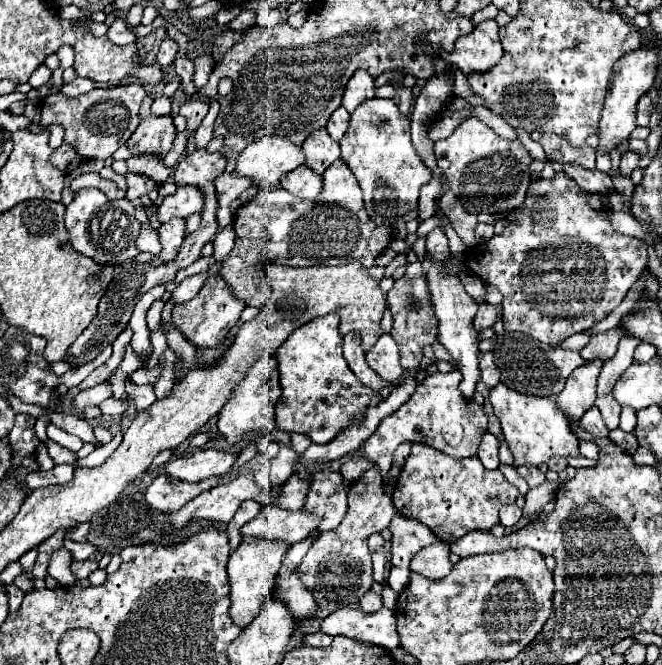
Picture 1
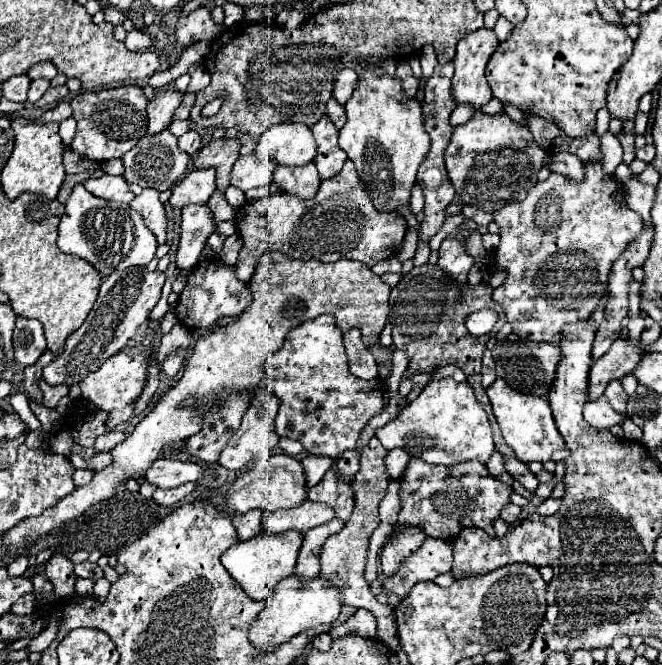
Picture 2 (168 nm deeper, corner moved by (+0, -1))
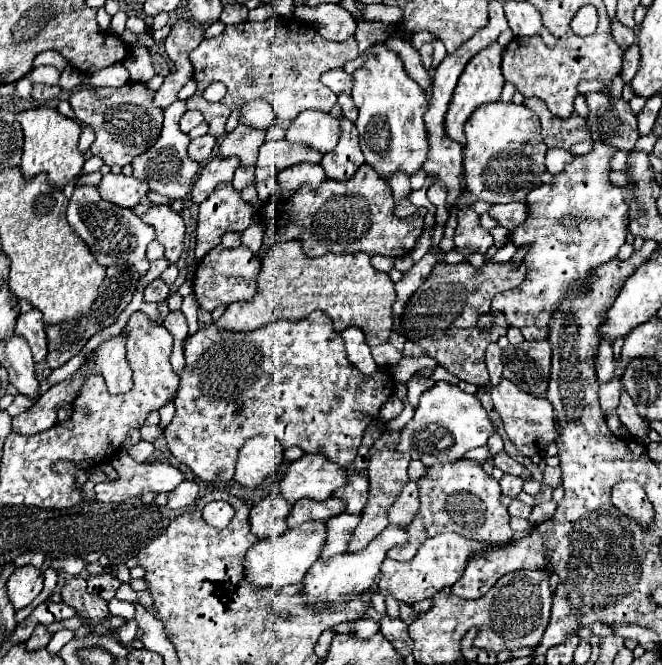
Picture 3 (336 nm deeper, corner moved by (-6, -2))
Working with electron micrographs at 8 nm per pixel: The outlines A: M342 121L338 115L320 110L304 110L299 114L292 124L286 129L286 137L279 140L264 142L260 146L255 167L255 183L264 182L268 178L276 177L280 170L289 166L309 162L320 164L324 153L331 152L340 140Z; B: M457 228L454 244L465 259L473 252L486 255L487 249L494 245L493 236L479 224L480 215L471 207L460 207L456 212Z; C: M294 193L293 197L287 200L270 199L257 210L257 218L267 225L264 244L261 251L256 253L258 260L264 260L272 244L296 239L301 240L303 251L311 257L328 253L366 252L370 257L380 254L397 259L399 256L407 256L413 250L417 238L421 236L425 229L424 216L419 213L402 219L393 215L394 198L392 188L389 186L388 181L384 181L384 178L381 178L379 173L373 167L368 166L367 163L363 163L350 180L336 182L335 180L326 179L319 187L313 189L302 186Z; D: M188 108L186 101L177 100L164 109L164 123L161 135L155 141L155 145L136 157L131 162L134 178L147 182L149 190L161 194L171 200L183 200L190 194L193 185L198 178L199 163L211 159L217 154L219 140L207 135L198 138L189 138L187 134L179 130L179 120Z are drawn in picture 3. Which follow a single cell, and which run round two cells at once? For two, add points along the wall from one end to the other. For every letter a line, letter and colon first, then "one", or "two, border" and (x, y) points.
A: two, border (285, 137), (291, 141), (313, 146), (324, 152)
B: one
C: one
D: two, border (192, 139), (188, 143), (187, 155), (198, 163)

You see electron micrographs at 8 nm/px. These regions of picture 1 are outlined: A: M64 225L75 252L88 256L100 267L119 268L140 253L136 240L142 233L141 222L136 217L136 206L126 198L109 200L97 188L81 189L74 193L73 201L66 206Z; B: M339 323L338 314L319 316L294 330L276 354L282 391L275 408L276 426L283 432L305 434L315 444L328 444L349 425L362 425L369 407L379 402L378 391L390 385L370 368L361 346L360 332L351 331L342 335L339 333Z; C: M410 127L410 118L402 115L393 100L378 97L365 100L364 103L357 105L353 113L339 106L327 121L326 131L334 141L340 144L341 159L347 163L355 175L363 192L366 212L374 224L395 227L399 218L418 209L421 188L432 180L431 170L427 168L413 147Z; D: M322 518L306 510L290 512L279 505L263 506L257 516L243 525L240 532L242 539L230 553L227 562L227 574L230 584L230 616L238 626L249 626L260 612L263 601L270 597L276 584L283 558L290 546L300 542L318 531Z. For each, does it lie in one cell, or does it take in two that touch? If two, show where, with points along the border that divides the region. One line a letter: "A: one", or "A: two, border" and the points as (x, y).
A: one
B: two, border (343, 335), (341, 349), (350, 371), (366, 386), (377, 391)
C: two, border (350, 113), (348, 127), (339, 142)
D: two, border (242, 537), (253, 536), (281, 539), (292, 544)

